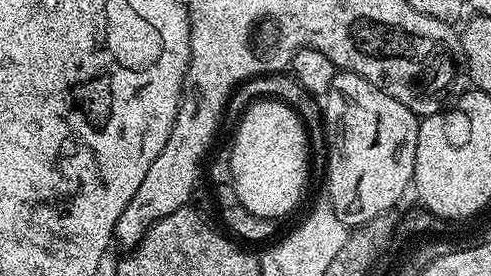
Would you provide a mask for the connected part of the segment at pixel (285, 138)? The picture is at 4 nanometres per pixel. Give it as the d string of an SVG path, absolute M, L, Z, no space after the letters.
M286 100L253 102L244 111L243 118L235 129L235 142L229 146L229 154L232 169L230 180L235 187L234 200L253 215L280 219L302 199L303 188L307 185L307 161L309 162L307 130L303 128L303 120L299 114Z

